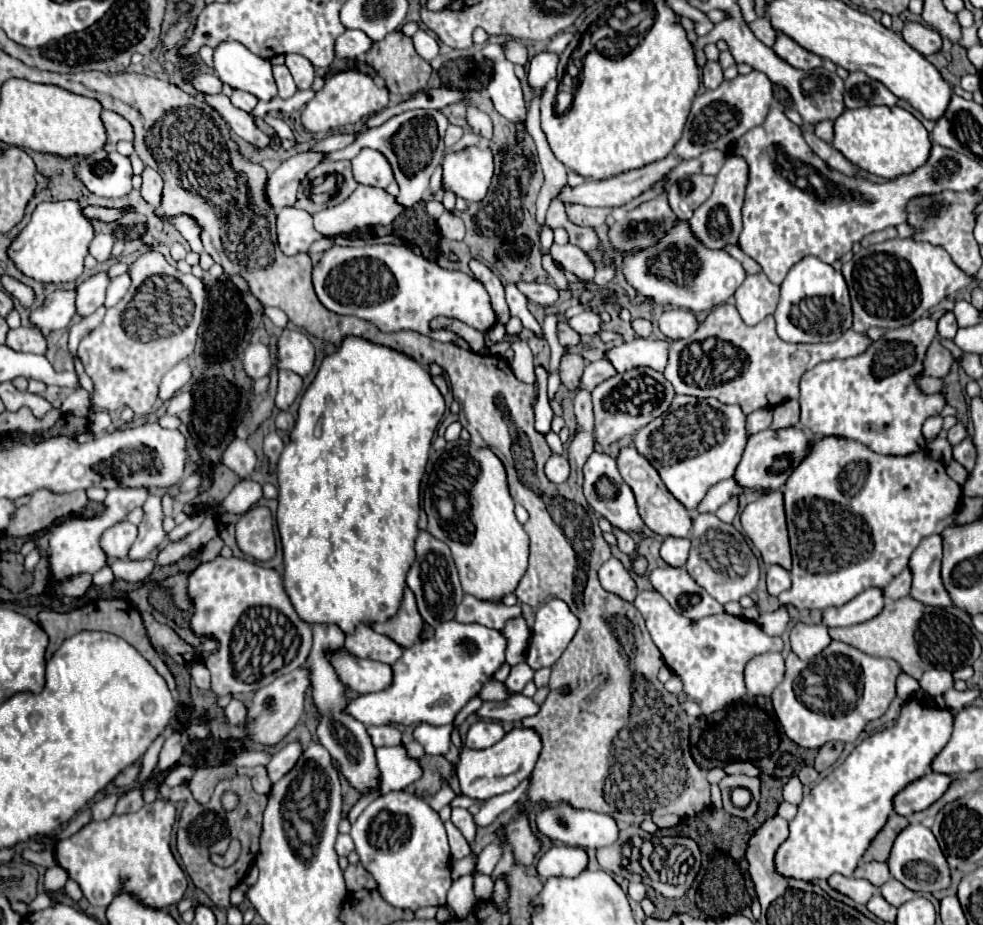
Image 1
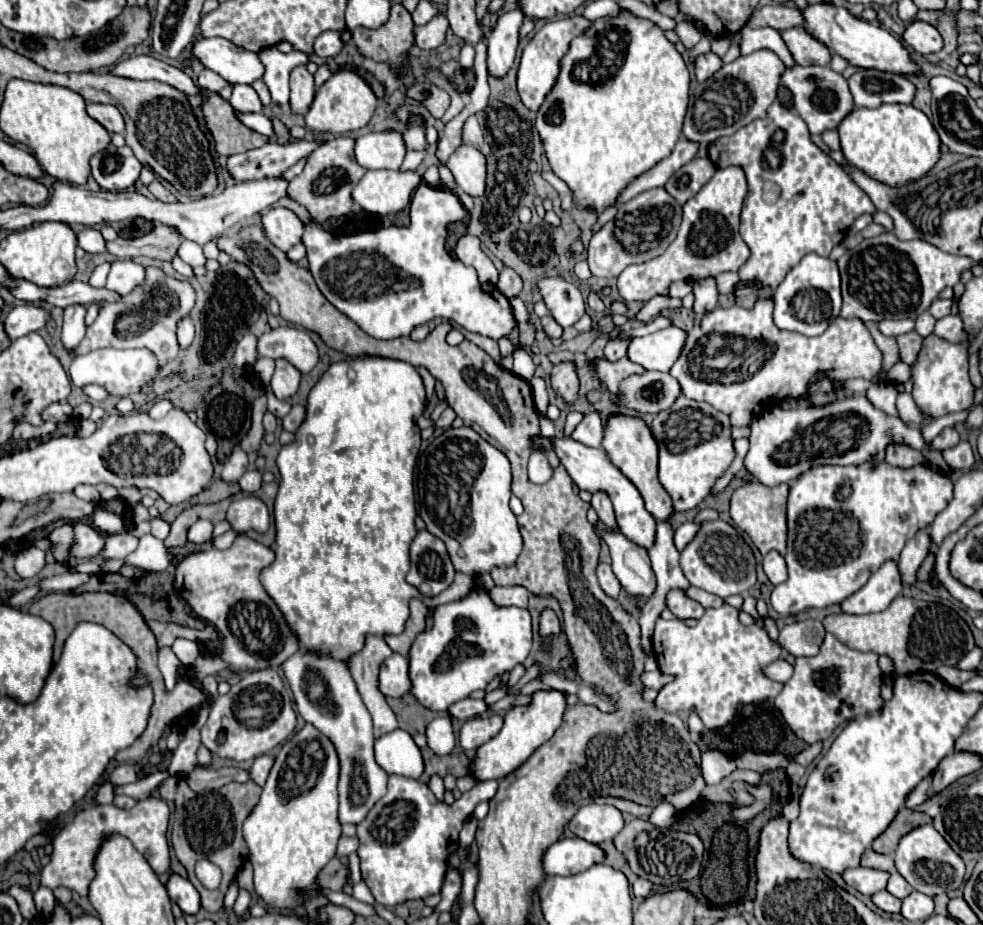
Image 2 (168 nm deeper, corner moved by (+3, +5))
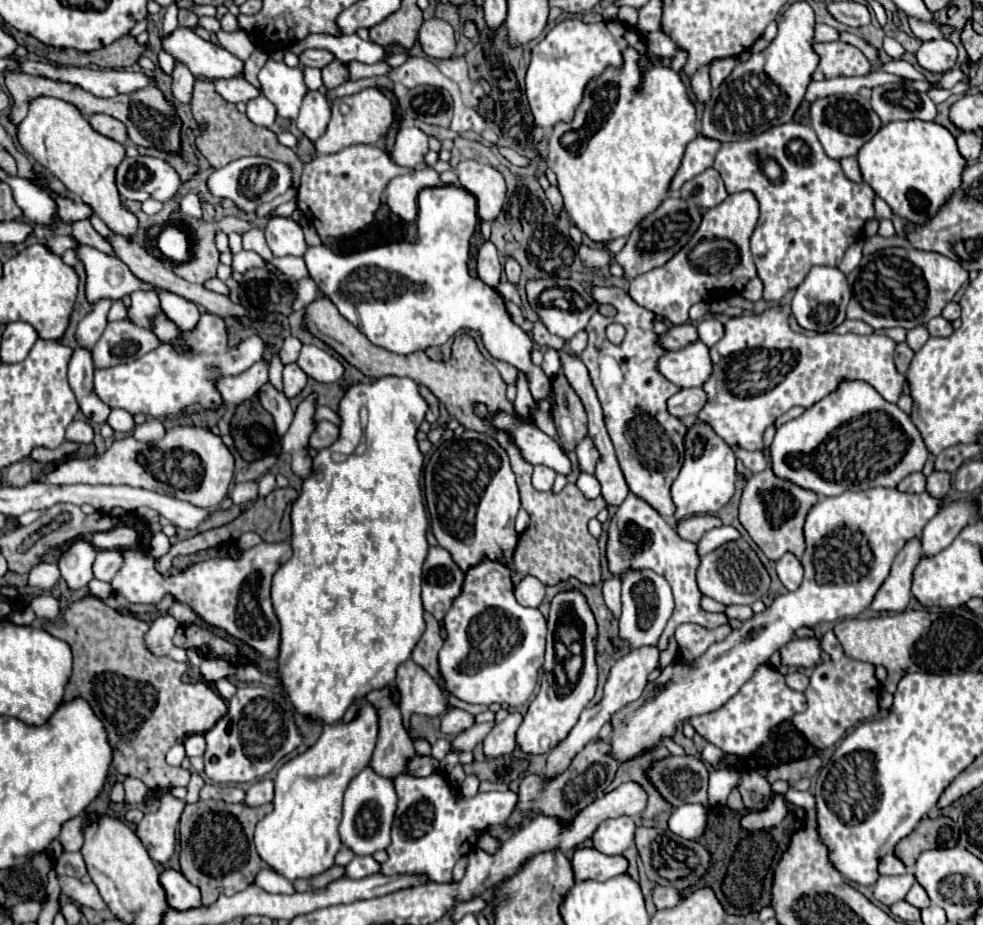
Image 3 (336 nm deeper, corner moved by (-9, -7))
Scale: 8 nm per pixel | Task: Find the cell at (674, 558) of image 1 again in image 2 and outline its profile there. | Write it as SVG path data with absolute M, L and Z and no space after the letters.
M692 521L682 523L682 525L676 529L676 535L674 535L674 545L676 545L676 549L682 551L682 549L694 539L694 535L698 533L698 529L700 529L698 523L692 523Z

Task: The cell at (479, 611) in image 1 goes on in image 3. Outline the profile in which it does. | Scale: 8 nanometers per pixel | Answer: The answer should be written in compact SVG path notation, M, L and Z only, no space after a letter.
M526 577L518 587L516 587L516 601L524 607L538 607L544 599L544 585L536 581L534 577Z

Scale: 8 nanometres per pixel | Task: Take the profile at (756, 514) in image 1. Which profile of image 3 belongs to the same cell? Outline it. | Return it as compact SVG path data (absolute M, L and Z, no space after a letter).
M766 469L746 481L740 501L740 523L770 561L778 561L784 553L794 553L800 559L804 553L804 517L816 501L816 493L788 485L788 481L780 481L772 469Z

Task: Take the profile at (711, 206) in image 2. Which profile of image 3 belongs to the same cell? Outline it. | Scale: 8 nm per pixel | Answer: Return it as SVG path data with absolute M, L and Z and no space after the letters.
M740 191L740 193L728 195L720 205L704 211L702 223L700 223L698 231L694 233L694 237L688 241L688 245L684 245L684 249L680 249L680 253L676 253L676 257L672 257L672 261L668 261L664 267L652 269L652 271L636 277L636 281L630 283L628 295L640 307L652 311L658 317L668 319L672 325L688 323L688 309L698 301L722 301L732 295L738 295L746 287L746 283L752 277L756 277L756 265L754 265L754 259L750 253L750 235L752 235L756 223L758 223L758 201L756 201L754 193Z

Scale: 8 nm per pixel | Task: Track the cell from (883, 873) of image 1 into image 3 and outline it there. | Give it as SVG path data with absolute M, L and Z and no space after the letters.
M888 853L880 861L878 871L880 871L880 875L904 875L906 873L906 867L904 867L904 863L900 859L896 859L892 853Z

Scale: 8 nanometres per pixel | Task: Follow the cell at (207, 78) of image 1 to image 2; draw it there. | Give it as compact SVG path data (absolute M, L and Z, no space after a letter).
M204 69L198 77L198 85L204 87L204 89L210 89L210 91L222 91L226 85L230 85L228 81L224 81L218 73L210 71L210 69Z

